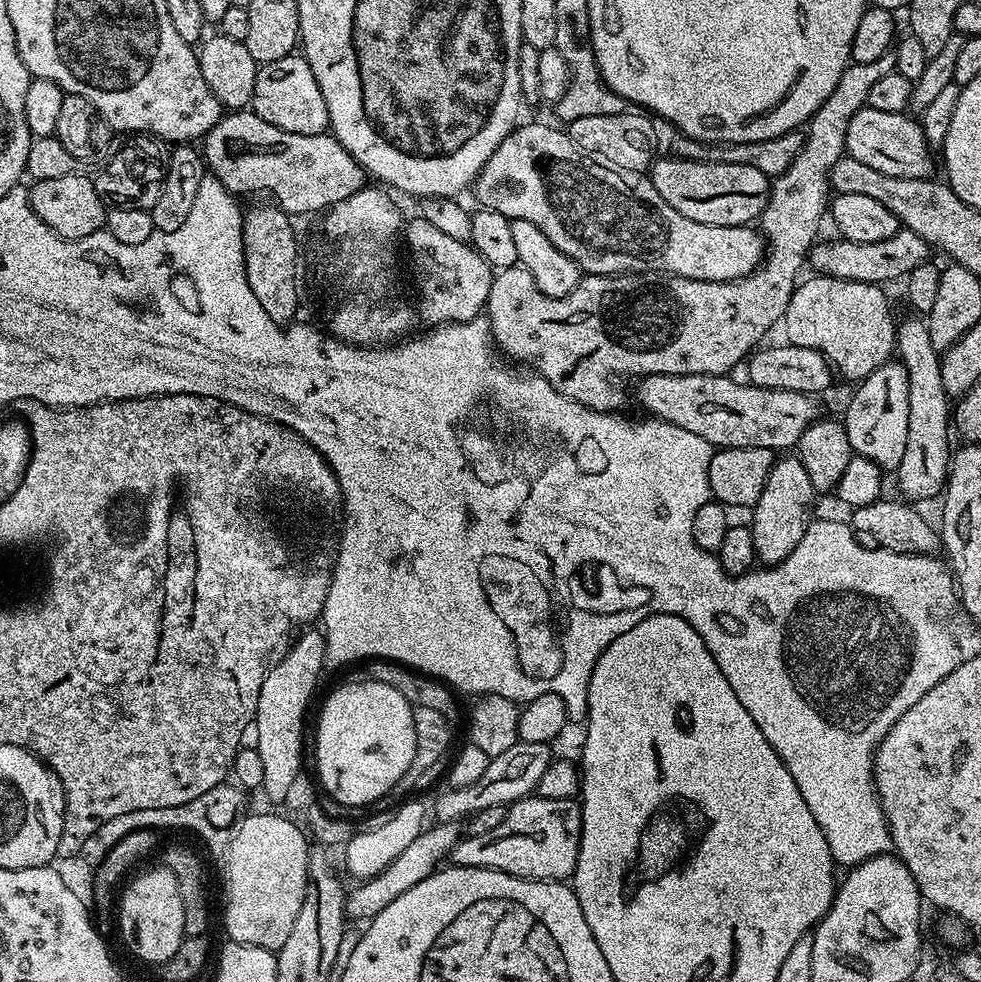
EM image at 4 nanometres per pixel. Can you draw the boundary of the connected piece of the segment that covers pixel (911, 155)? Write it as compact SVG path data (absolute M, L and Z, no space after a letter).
M864 107L850 118L844 147L847 155L858 158L865 166L873 170L882 170L882 174L890 174L894 178L929 179L932 172L933 149L928 146L928 139L923 127L911 120L911 115L899 112L886 114L886 110L874 110Z

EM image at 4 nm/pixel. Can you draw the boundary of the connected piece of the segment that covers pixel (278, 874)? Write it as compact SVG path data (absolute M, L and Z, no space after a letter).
M245 815L228 841L228 901L224 904L224 928L228 931L227 939L231 943L249 944L277 953L282 946L286 946L290 930L294 930L298 910L302 910L308 889L309 837L301 825L300 829L294 821L287 820L292 818L284 816Z

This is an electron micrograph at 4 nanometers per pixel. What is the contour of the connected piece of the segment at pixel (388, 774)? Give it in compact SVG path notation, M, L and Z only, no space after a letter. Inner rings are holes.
M363 678L357 684L344 684L328 696L324 709L320 712L320 721L316 724L314 735L314 766L320 775L320 784L340 804L349 804L360 808L363 804L372 804L379 796L395 789L398 778L406 774L416 749L416 731L412 717L413 705L394 686L383 684L371 678Z

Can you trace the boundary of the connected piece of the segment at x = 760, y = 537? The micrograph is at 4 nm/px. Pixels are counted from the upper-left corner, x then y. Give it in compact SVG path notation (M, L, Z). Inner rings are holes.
M792 454L785 460L777 459L773 463L770 474L766 478L766 486L751 509L752 537L756 559L764 566L778 566L802 542L802 534L806 534L810 521L813 519L812 496L814 489L810 478L806 475L806 466Z

